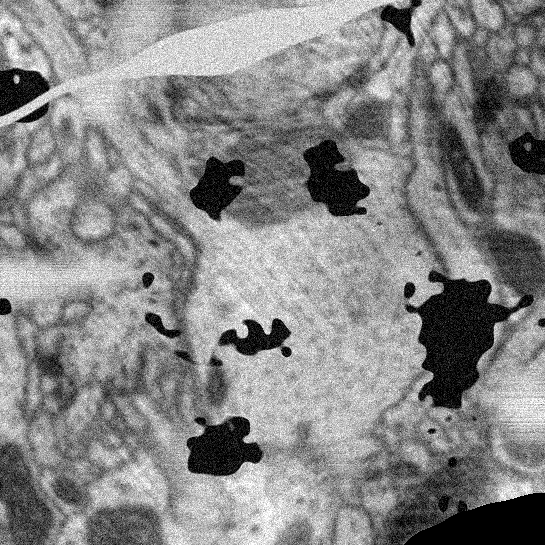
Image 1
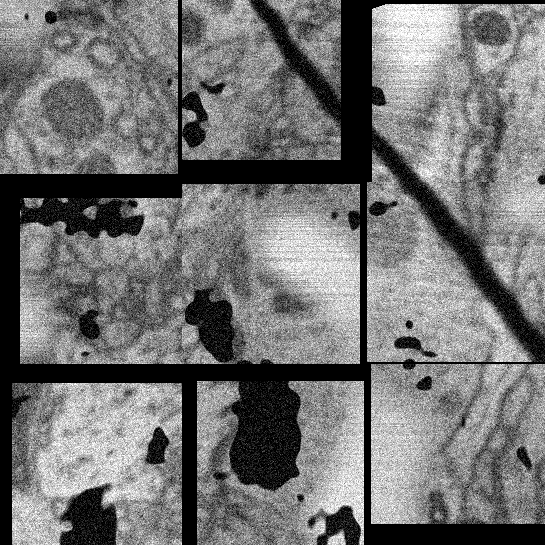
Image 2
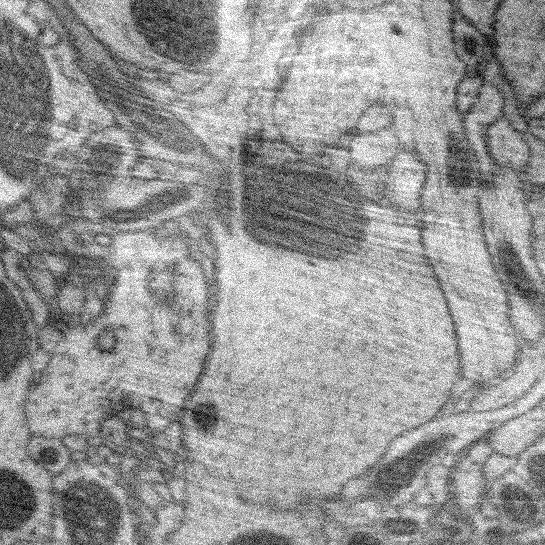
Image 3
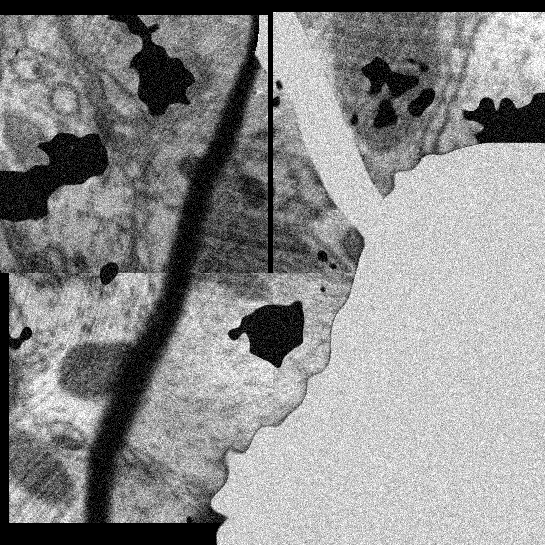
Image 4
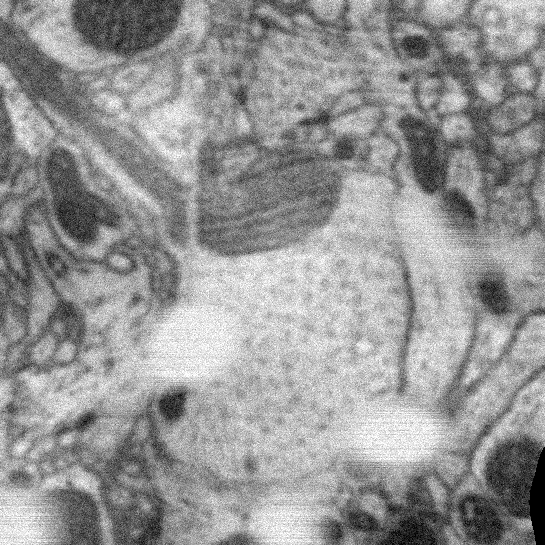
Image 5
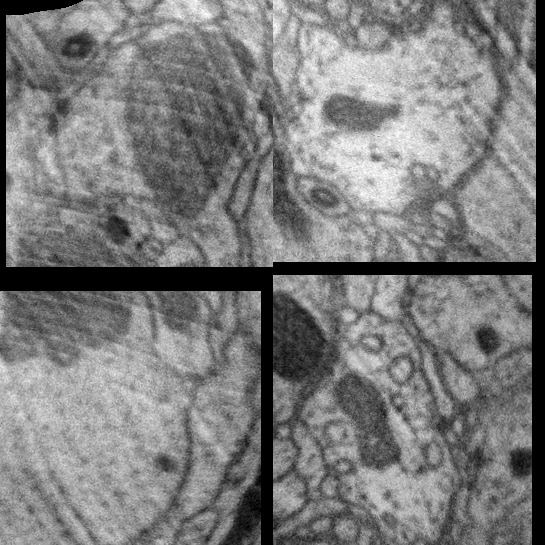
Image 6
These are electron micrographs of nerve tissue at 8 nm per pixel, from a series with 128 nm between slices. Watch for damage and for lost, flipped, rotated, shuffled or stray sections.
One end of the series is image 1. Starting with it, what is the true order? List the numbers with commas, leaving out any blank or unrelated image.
1, 5, 3, 2, 6, 4

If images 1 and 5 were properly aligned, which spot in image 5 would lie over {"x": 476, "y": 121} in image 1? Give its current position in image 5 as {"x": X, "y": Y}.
{"x": 478, "y": 160}

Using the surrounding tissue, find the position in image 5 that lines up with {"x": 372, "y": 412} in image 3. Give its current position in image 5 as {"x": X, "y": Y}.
{"x": 331, "y": 411}

